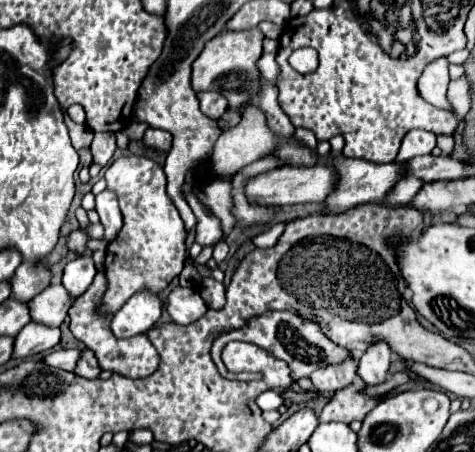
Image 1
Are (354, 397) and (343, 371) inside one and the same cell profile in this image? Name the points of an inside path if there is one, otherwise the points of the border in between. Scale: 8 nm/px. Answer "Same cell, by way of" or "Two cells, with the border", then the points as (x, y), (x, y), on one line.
Two cells, with the border (330, 395), (333, 394), (336, 390), (341, 390), (342, 388), (349, 386), (350, 384), (356, 383)

